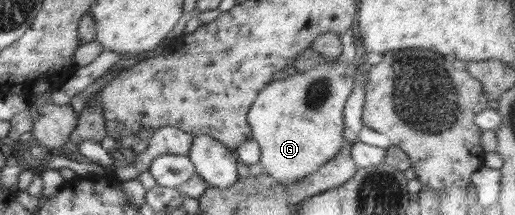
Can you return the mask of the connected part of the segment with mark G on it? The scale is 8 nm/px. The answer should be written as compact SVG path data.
M339 58L328 59L328 62L308 70L308 72L292 74L284 80L270 81L255 98L247 114L252 139L260 146L261 157L259 164L270 176L281 183L294 183L304 176L314 172L327 160L342 150L346 144L344 139L343 108L353 92L354 64Z

